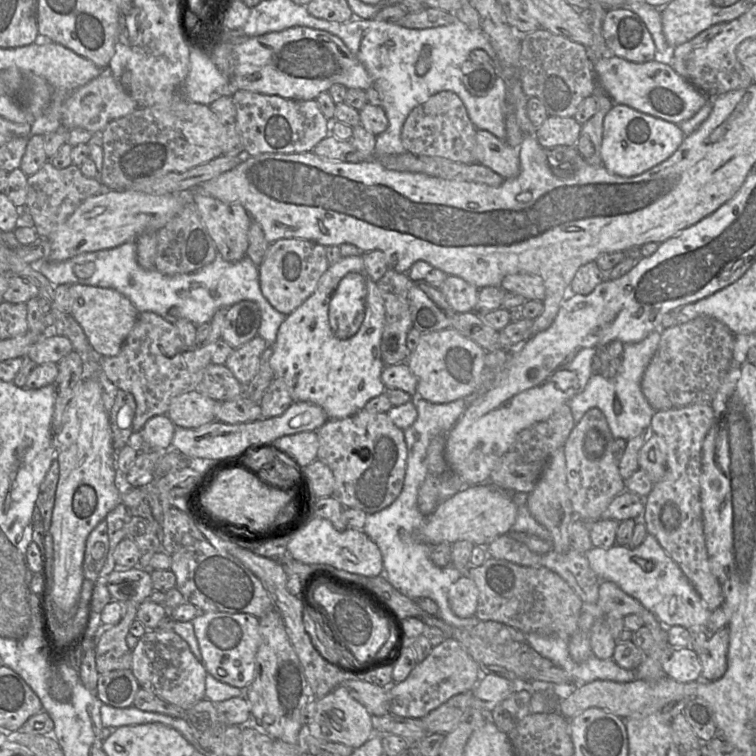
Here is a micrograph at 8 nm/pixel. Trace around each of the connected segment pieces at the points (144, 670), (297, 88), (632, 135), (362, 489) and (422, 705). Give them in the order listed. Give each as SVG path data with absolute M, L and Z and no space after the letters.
M147 630L132 650L132 668L141 688L188 710L205 698L206 675L203 663L195 657L188 643L173 630Z
M306 26L239 39L234 45L234 57L235 68L230 84L237 90L307 101L315 100L334 84L364 91L374 85L364 65L339 37Z
M614 104L604 118L601 162L612 174L623 177L637 176L667 160L679 148L684 138L678 124L623 104Z
M363 408L346 418L329 419L316 433L319 441L317 459L331 469L335 479L332 497L344 507L370 514L385 509L399 496L406 472L407 445L404 431L391 421L387 413L369 412Z
M446 637L439 645L432 647L428 656L415 665L405 680L386 688L389 712L405 718L422 719L451 697L472 691L481 676L479 665L463 646L457 640Z

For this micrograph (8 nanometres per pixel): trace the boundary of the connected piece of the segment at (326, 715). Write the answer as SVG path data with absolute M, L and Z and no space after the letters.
M339 685L316 701L315 715L308 725L308 730L318 740L341 743L356 749L376 733L373 730L371 718L372 715L367 709L352 698L345 687Z

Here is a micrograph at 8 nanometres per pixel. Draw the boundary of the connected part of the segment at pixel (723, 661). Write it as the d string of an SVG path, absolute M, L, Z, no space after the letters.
M724 627L709 635L709 639L698 654L702 665L701 680L716 681L727 670L729 629Z

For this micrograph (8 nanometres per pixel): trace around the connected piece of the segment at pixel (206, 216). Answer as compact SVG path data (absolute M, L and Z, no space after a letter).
M192 191L200 219L215 244L218 256L237 262L246 256L248 231L252 221L239 204L227 204L201 191Z

